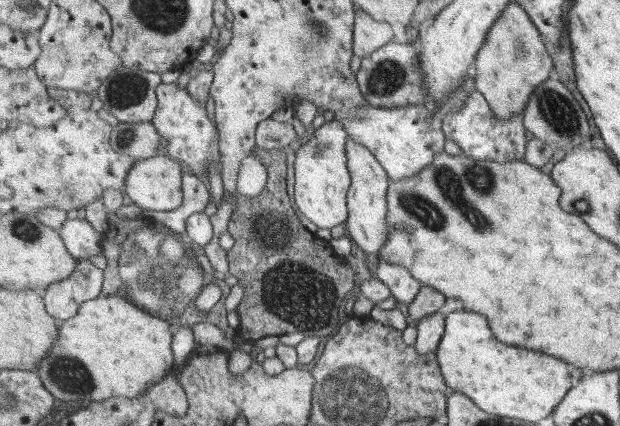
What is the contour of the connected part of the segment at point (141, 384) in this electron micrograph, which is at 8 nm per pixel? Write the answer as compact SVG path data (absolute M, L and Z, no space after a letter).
M122 295L88 300L74 318L59 322L59 326L56 346L52 352L48 351L36 370L44 386L58 400L89 403L112 397L143 396L176 366L172 352L174 332L170 330L170 324L144 312Z

